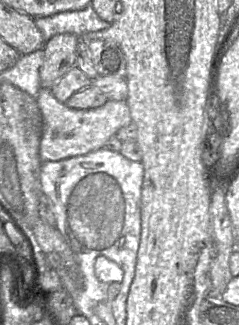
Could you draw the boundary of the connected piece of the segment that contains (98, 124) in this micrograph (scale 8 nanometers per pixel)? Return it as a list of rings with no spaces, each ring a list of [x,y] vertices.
[[[41,89],[36,100],[43,120],[40,141],[42,162],[65,160],[102,149],[119,129],[132,122],[126,101],[109,100],[95,109],[73,109],[59,102],[51,89]]]

